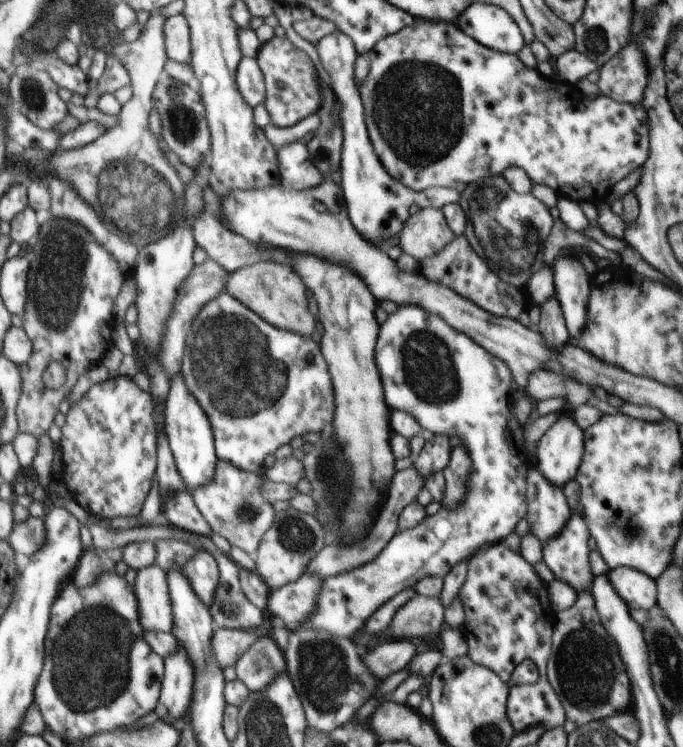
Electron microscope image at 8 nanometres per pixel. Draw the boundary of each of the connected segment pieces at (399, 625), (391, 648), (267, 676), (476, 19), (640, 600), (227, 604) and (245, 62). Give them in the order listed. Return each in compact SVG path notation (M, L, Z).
M414 596L394 614L386 634L392 638L420 638L439 633L444 621L445 608L439 597Z
M402 640L400 644L398 642L384 644L384 646L374 648L372 652L370 650L364 650L364 652L366 652L364 664L367 666L367 669L374 676L382 678L383 681L386 679L386 676L390 676L394 672L409 666L409 662L417 652L417 646L413 643L410 644L408 640Z
M258 637L235 664L237 678L252 692L263 691L287 670L284 650L270 637Z
M472 2L456 25L476 42L501 53L516 55L525 45L516 21L506 10L490 3Z
M618 567L608 571L608 578L629 608L650 610L657 604L657 582L632 567Z
M199 535L199 540L206 551L216 559L219 566L219 583L215 592L215 598L209 608L212 618L214 619L214 624L218 627L243 631L252 631L259 627L263 628L264 620L266 620L269 615L261 611L257 606L254 606L244 594L240 584L240 566L235 563L228 554L218 549L210 538Z
M244 57L237 66L236 82L244 100L254 108L265 102L265 80L255 58Z

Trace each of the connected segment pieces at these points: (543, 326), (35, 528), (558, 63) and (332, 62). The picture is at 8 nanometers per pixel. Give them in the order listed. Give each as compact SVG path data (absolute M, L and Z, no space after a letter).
M555 296L552 297L540 307L540 310L542 316L540 316L538 332L544 338L544 342L548 346L554 346L554 348L566 346L570 334L566 330L564 316L562 316L563 312L558 299Z
M31 516L25 522L14 524L8 541L15 547L18 556L26 559L36 554L46 539L45 522L41 518Z
M575 48L561 54L553 63L556 66L557 77L573 85L600 68L592 59L581 55Z
M339 30L321 38L315 46L326 72L332 78L332 90L336 99L341 102L341 129L343 132L342 143L342 190L348 206L348 214L356 230L370 242L380 244L392 236L399 234L405 222L410 218L410 208L416 204L420 209L441 209L448 203L458 203L460 193L457 190L446 187L432 187L423 191L415 191L407 187L400 180L392 178L391 174L382 166L365 121L365 110L361 101L361 94L357 90L354 80L354 61L357 50L353 40Z

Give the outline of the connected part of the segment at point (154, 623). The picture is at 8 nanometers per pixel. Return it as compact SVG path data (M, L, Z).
M154 564L140 569L134 582L143 628L170 633L173 629L173 608L167 574Z

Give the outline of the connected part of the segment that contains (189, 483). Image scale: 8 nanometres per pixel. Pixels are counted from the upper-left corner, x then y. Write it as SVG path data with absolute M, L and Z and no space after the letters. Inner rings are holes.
M178 372L171 378L169 397L165 402L165 425L168 446L171 448L179 475L184 479L188 492L207 485L215 476L217 454L212 420L199 403L199 400L189 391L183 374Z

